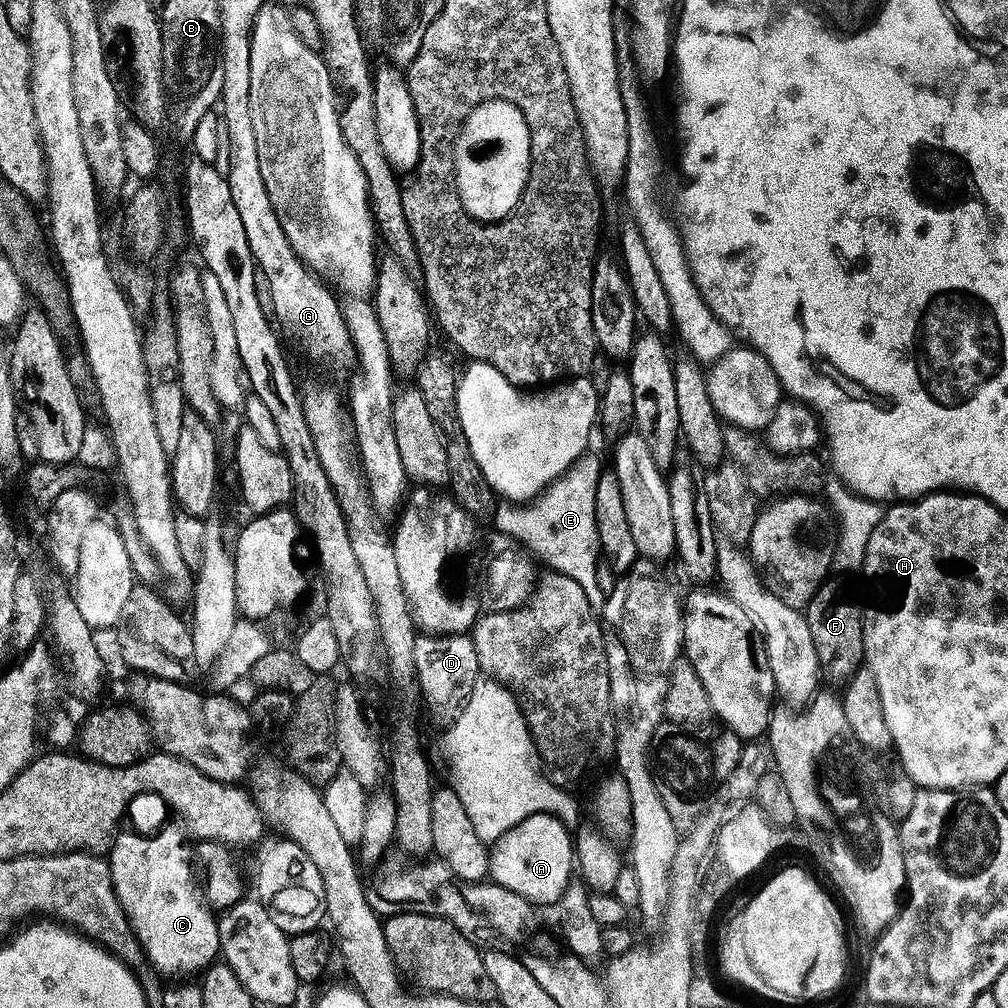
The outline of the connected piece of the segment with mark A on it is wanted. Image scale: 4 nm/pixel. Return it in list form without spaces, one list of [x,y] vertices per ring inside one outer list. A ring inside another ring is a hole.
[[[535,816],[514,826],[510,834],[491,845],[490,855],[491,879],[506,890],[526,898],[533,906],[559,905],[578,868],[573,833],[557,816]]]

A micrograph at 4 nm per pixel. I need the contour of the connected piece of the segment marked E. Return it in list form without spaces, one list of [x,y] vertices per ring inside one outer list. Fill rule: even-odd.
[[[582,458],[573,465],[559,486],[544,489],[531,504],[511,507],[514,508],[511,511],[506,508],[507,505],[499,505],[492,522],[495,524],[495,531],[520,541],[544,566],[546,564],[550,567],[548,569],[553,573],[578,582],[586,590],[586,598],[589,599],[591,608],[598,612],[608,604],[602,590],[598,588],[597,568],[602,562],[603,548],[601,538],[598,537],[594,507],[604,466],[598,460],[588,459]],[[574,485],[576,490],[570,490]]]

